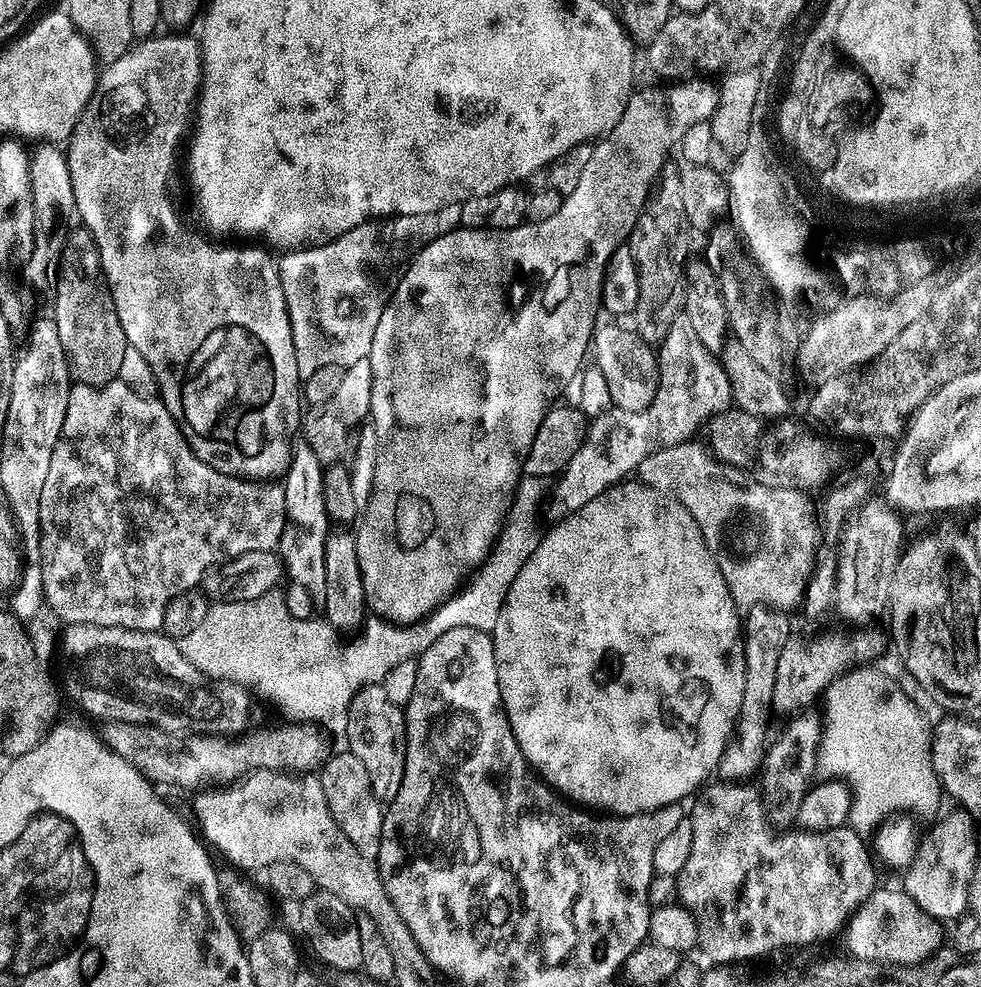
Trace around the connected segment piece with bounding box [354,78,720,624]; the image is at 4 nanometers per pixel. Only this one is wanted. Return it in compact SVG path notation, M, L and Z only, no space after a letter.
M689 78L664 87L668 88L637 87L633 91L626 102L626 110L622 110L622 118L618 118L607 136L593 147L590 163L586 170L582 170L578 186L574 186L574 190L564 197L554 218L546 218L546 222L525 222L514 230L463 226L455 228L450 234L442 234L442 238L434 238L434 242L416 253L403 269L404 277L395 281L388 297L388 305L382 310L382 318L378 318L374 342L367 358L370 362L370 374L374 374L370 427L378 434L378 466L375 470L373 496L363 509L362 519L359 521L360 529L355 529L354 532L358 546L358 566L362 570L364 602L373 617L393 624L413 624L416 620L423 620L436 609L438 602L447 600L461 587L460 576L467 577L470 570L477 569L492 551L512 504L512 493L520 482L522 457L530 450L530 442L534 442L534 434L538 434L542 418L546 418L548 409L559 401L556 400L559 396L561 399L570 378L580 372L585 363L584 355L589 355L592 332L596 329L597 319L602 312L600 295L604 285L604 271L608 268L610 258L616 253L616 249L629 243L632 231L644 213L644 205L648 203L654 185L661 179L660 171L668 160L668 151L677 143L676 148L695 124L700 124L703 120L704 123L711 121L712 115L716 113L720 89L711 79Z

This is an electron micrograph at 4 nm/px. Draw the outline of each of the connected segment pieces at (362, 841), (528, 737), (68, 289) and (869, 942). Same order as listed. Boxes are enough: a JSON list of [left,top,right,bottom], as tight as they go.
[[318,750,385,861],[490,482,744,816],[50,226,129,386],[842,887,937,966]]

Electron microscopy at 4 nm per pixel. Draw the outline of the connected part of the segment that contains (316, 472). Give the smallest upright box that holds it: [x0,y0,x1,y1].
[278,438,330,598]

